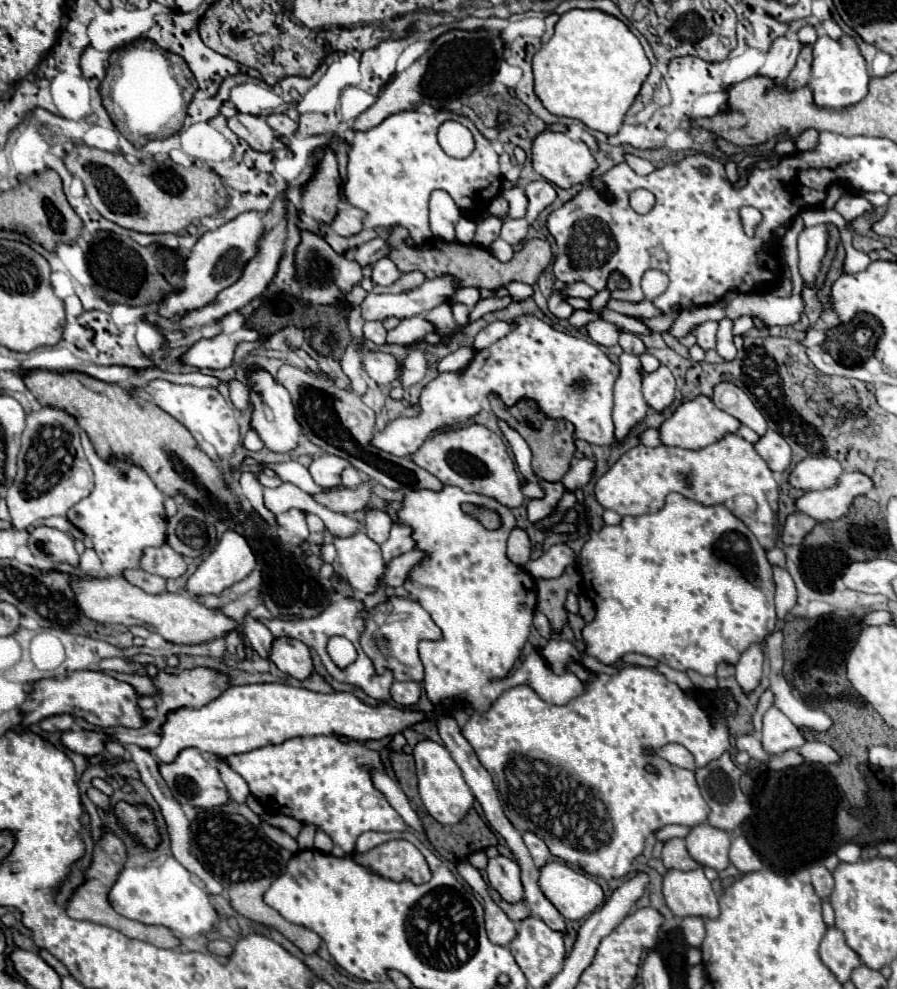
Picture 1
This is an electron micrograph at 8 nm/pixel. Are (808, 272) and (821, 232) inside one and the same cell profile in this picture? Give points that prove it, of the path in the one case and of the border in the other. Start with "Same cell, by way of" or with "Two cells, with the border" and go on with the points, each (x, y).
Same cell, by way of (811, 252)

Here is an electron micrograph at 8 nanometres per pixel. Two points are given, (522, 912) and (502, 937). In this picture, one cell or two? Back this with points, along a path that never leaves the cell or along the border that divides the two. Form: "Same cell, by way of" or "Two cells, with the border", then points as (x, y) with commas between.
Two cells, with the border (489, 894), (495, 901), (495, 904), (517, 924)

